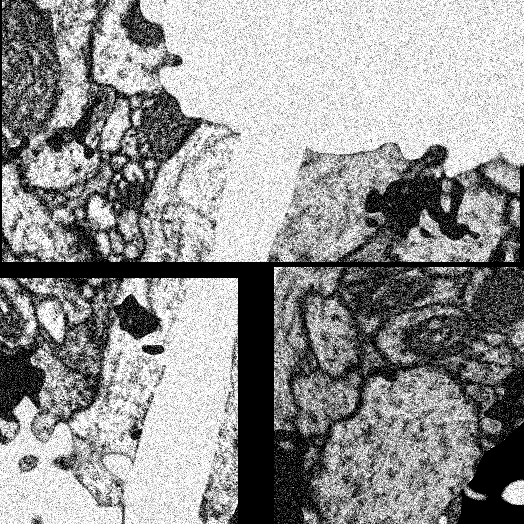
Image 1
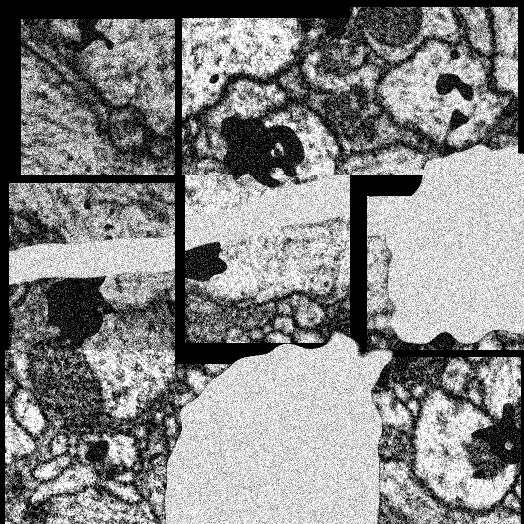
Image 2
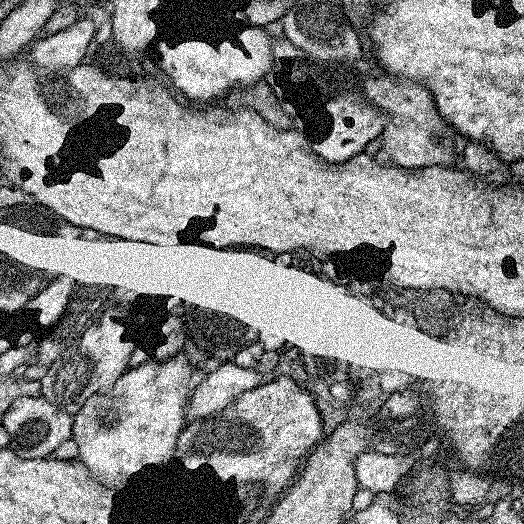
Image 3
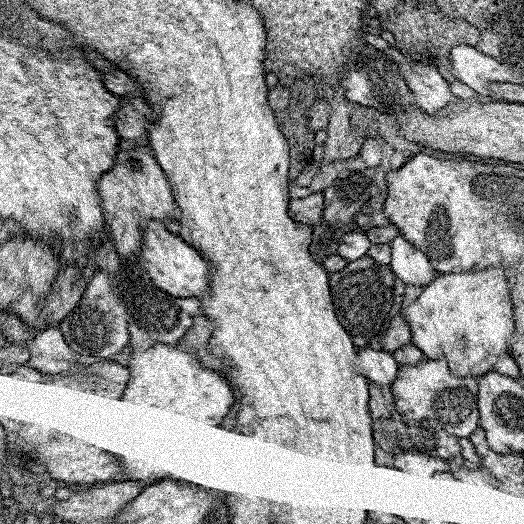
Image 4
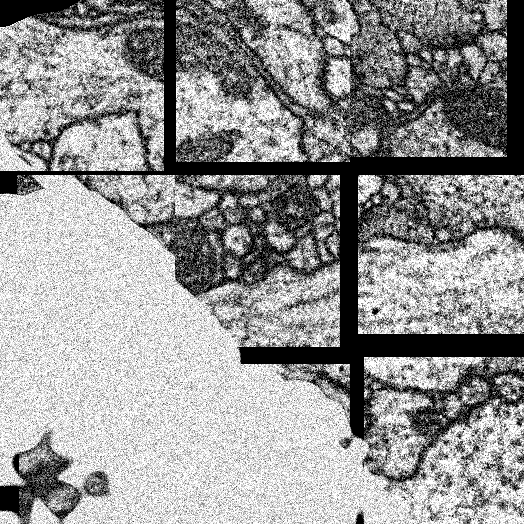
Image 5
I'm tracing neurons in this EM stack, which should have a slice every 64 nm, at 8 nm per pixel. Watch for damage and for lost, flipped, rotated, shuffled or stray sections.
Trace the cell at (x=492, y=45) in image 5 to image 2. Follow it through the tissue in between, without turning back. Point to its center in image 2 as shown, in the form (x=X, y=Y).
(x=45, y=472)

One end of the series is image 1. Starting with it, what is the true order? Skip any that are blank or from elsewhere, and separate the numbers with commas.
1, 2, 3, 4, 5

